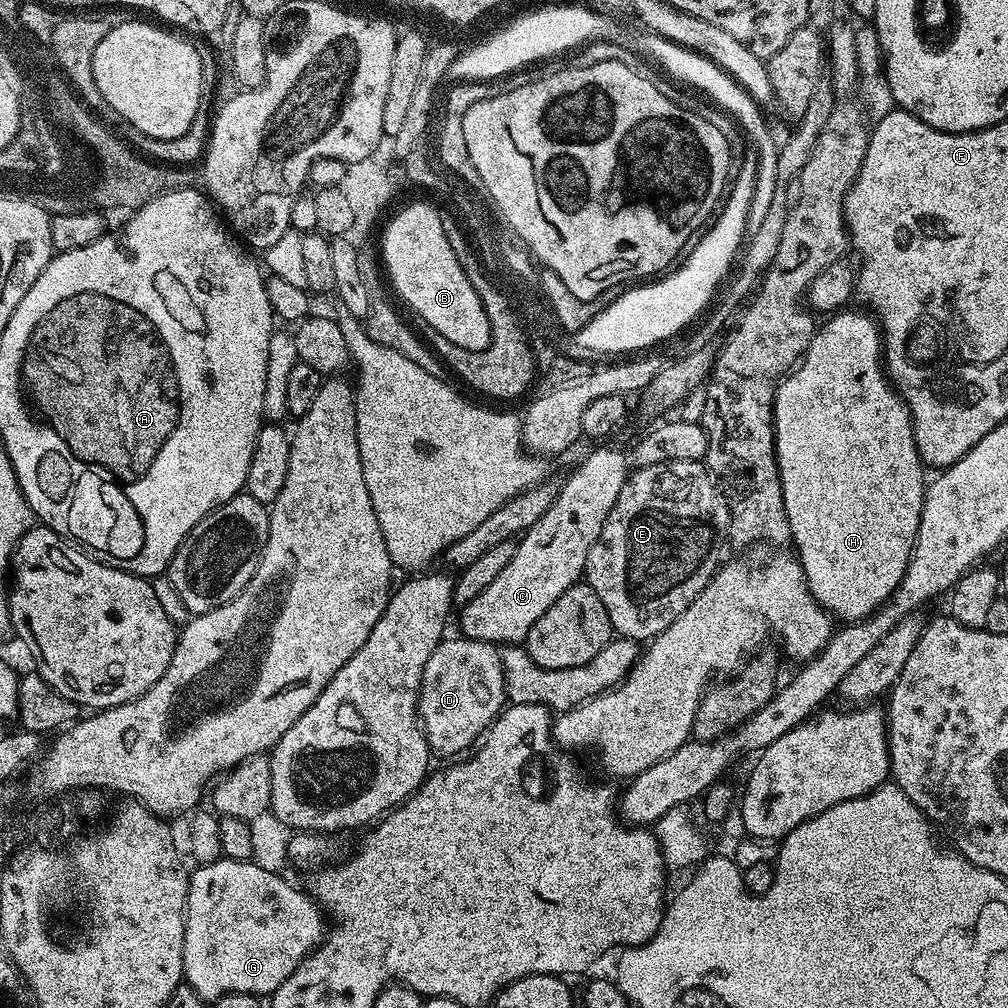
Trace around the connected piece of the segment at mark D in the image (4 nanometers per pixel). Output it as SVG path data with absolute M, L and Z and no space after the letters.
M459 639L441 640L434 654L430 654L430 662L426 662L426 670L422 670L416 710L433 757L456 758L467 753L496 721L506 704L501 649L485 640Z

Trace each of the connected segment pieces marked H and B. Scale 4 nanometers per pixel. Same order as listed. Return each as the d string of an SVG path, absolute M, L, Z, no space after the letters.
M840 310L829 315L828 320L819 325L812 337L804 359L780 381L776 391L776 406L773 412L776 422L776 461L782 482L782 498L786 502L786 514L792 531L791 543L798 557L808 588L816 601L837 621L855 622L873 616L894 594L896 587L906 574L912 547L916 544L918 526L922 518L924 493L926 491L926 465L918 454L918 446L912 429L912 415L900 393L892 387L882 359L882 333L879 323L867 311L848 312Z
M428 204L406 205L384 228L384 252L390 263L400 264L400 272L396 268L389 272L387 270L387 279L392 279L397 294L425 320L423 323L427 327L438 330L442 338L454 342L454 346L462 350L481 352L486 350L486 346L490 346L492 328L488 325L488 320L484 320L486 310L483 309L483 302L455 258L450 242L446 242L446 230L442 230L442 215L439 211L435 212Z

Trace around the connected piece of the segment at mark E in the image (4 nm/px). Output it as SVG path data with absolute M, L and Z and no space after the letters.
M701 461L658 462L658 466L636 468L622 486L622 494L618 494L618 502L614 502L614 510L610 510L602 526L602 534L598 534L598 542L594 542L584 567L586 582L594 590L594 594L602 598L602 606L606 606L606 614L610 614L613 633L617 637L637 642L650 642L655 636L662 634L662 630L666 630L666 626L670 626L670 622L674 622L674 618L678 618L678 614L682 614L682 610L686 610L686 606L690 606L690 602L694 602L694 598L698 598L698 594L702 594L704 587L712 581L712 575L725 559L724 547L729 547L730 544L728 531L731 525L732 519L728 504L724 500L724 493L720 491L712 473Z

